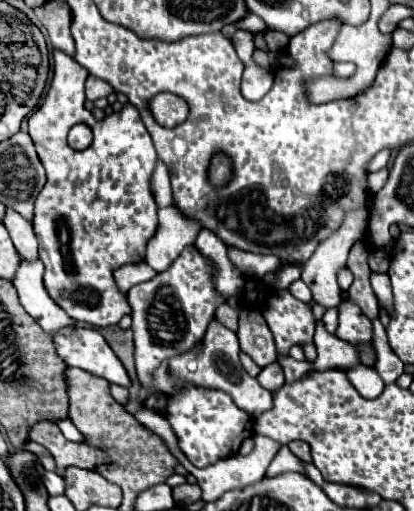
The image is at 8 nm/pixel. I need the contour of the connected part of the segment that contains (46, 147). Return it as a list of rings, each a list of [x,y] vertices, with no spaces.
[[[54,50],[52,84],[44,96],[42,106],[28,118],[28,134],[36,146],[36,152],[48,176],[46,186],[36,198],[34,220],[32,220],[34,234],[38,238],[38,258],[44,262],[44,288],[48,296],[72,320],[94,324],[94,322],[120,320],[124,314],[130,314],[128,298],[124,292],[120,292],[120,288],[114,282],[114,268],[142,262],[146,254],[146,242],[156,232],[158,208],[150,192],[150,176],[158,156],[152,138],[146,132],[140,114],[132,104],[126,104],[120,112],[114,112],[104,120],[96,120],[92,112],[86,110],[84,86],[88,75],[86,68],[82,68],[74,58],[70,58],[62,50]]]

